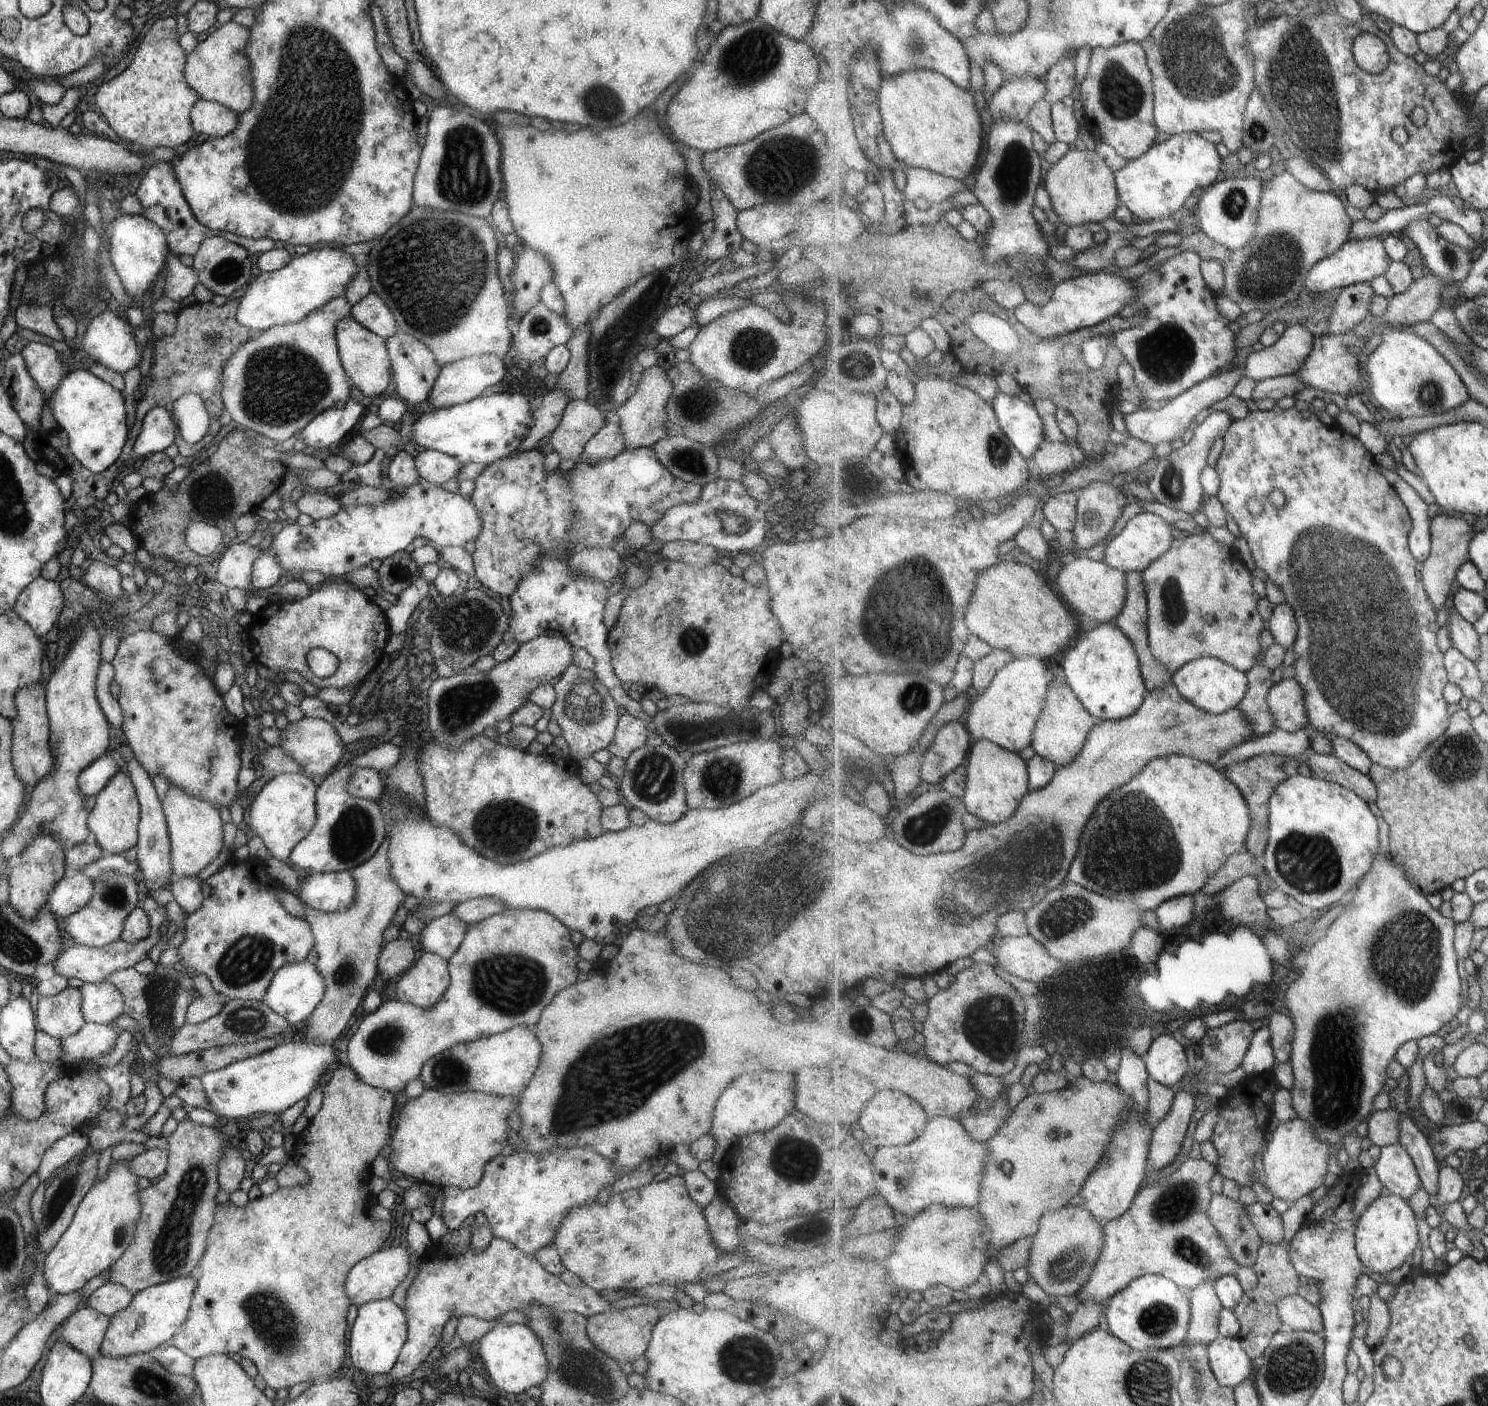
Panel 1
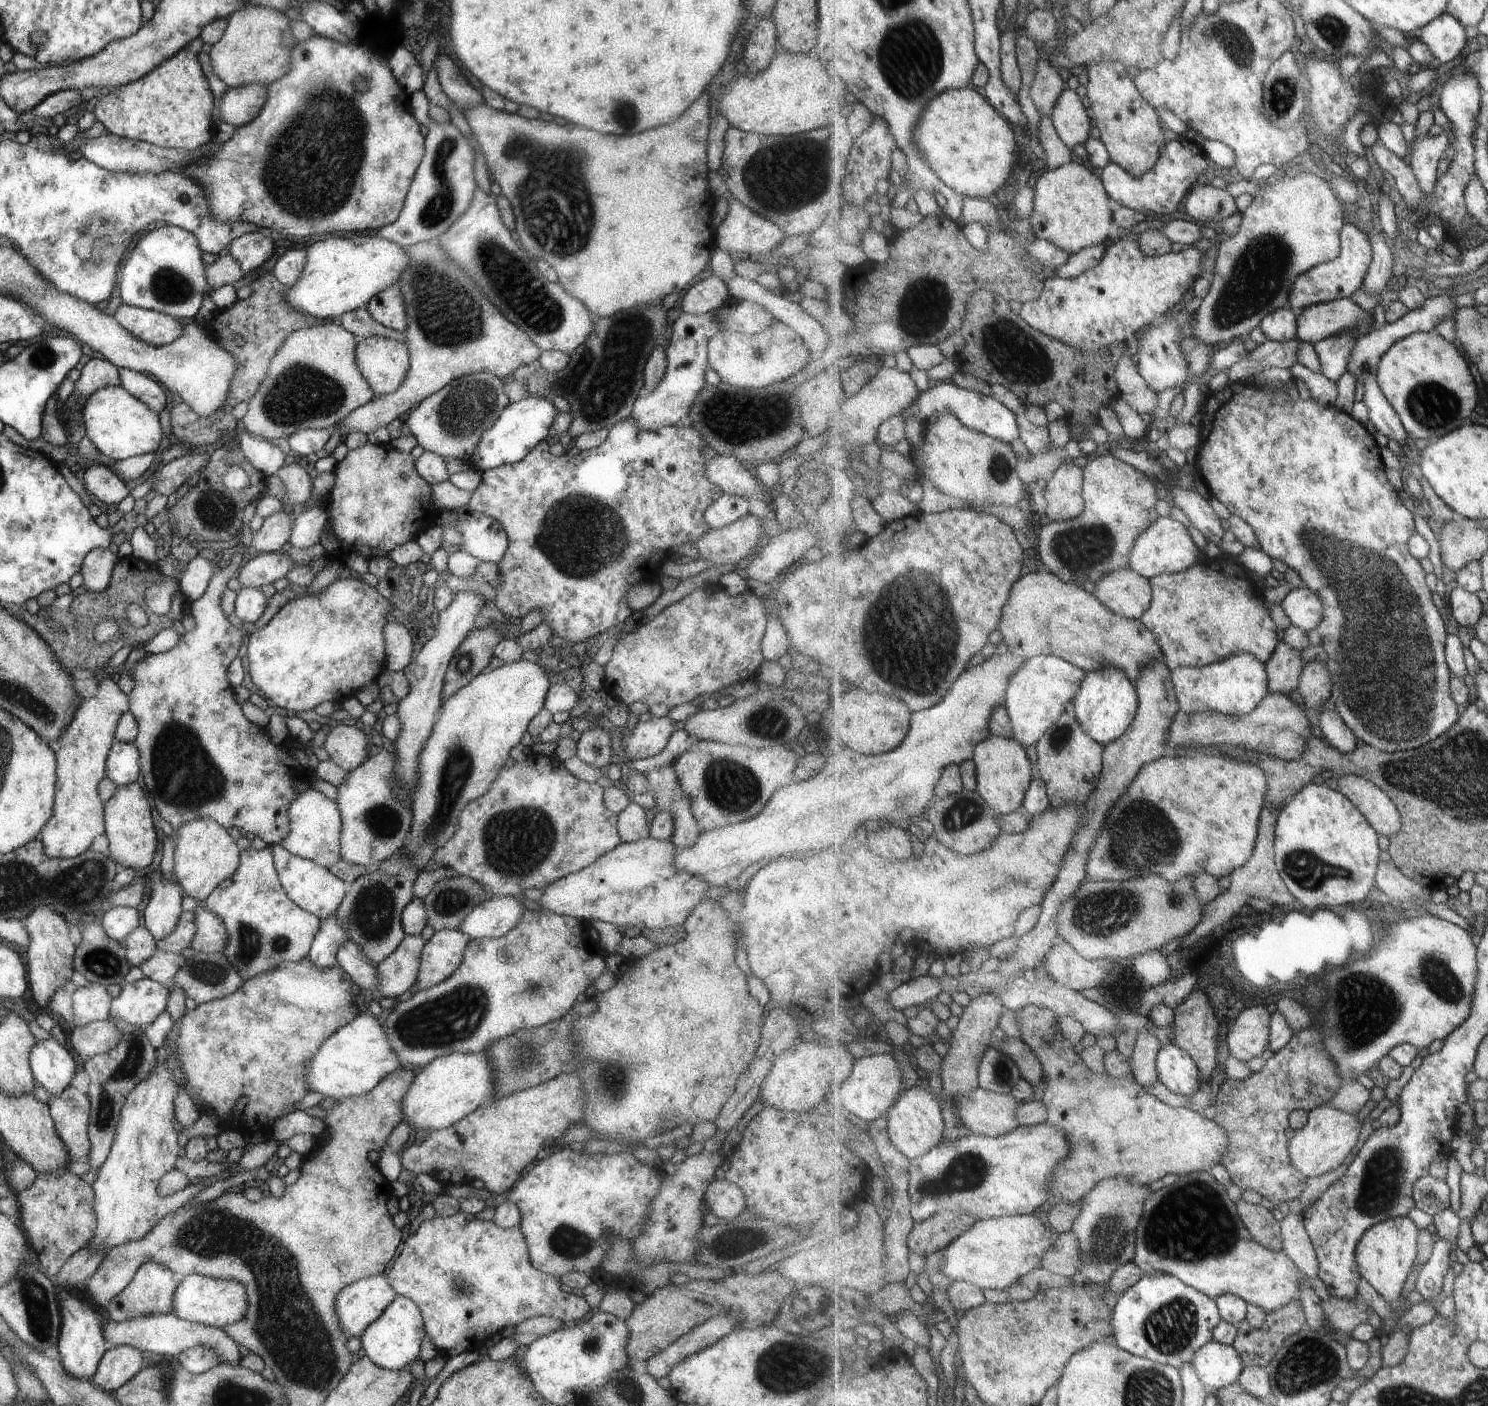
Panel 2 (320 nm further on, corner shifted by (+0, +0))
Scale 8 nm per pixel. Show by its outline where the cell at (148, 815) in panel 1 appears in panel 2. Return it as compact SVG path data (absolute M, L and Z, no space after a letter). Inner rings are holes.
M153 874L149 881L153 888L143 910L144 927L158 941L175 928L182 913L180 902L183 894L177 884L162 879L160 874Z

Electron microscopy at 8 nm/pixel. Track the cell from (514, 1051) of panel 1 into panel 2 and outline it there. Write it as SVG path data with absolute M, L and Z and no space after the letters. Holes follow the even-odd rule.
M484 1052L451 1053L435 1057L413 1077L401 1101L402 1120L414 1130L441 1130L451 1126L493 1097L492 1067Z

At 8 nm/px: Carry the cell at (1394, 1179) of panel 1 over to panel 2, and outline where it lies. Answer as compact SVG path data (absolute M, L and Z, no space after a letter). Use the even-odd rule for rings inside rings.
M1429 1174L1416 1182L1413 1198L1417 1208L1434 1217L1451 1206L1451 1188L1444 1180Z

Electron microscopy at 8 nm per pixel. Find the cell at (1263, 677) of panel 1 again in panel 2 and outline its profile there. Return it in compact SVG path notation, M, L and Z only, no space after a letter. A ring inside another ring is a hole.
M1281 639L1276 653L1266 662L1270 692L1287 695L1299 689L1304 666L1301 651Z

